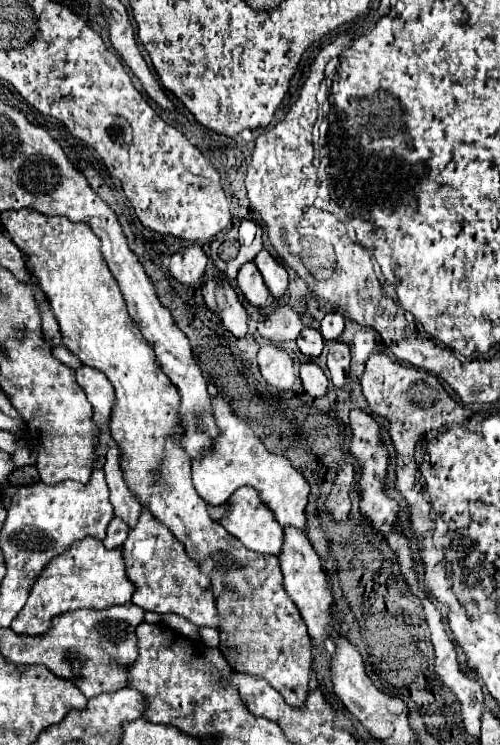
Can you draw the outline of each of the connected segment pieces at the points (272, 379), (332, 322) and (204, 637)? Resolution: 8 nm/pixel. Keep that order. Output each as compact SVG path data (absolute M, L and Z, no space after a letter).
M263 345L257 355L261 375L265 381L277 389L289 391L293 381L295 381L295 371L293 371L293 359L287 351L279 349L277 345Z
M327 313L321 321L321 335L325 341L337 339L343 333L345 327L345 319L341 313Z
M201 627L201 641L207 647L219 647L219 631L209 629L209 627Z

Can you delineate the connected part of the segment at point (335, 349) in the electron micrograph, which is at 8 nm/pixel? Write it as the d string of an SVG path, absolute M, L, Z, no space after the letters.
M333 341L327 353L327 367L333 379L335 387L343 387L347 381L347 373L349 373L349 363L351 363L351 351L345 343Z

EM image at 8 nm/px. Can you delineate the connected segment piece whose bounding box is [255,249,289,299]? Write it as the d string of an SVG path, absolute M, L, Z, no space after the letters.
M263 249L257 257L255 257L255 265L259 267L263 279L265 279L265 285L269 287L271 295L275 299L283 297L283 293L287 291L287 269L283 267L283 263L279 263L267 249Z

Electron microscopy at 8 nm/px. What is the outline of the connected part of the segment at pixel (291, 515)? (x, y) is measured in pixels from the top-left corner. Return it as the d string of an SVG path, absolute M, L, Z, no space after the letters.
M223 395L211 397L211 403L217 427L223 433L217 437L217 441L213 441L213 453L207 453L205 457L201 457L201 461L193 463L193 485L197 493L205 501L209 501L209 505L223 505L239 487L249 485L259 491L263 503L269 505L281 527L293 525L305 531L305 507L309 503L311 491L307 479L283 455L269 453L259 437L253 433L253 429L243 419L233 415L229 401Z

